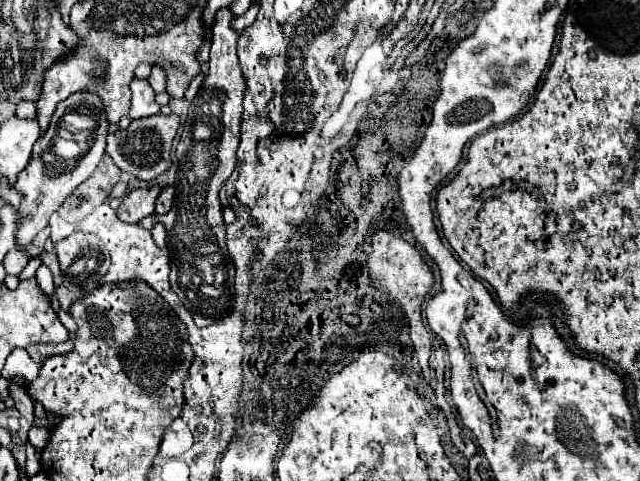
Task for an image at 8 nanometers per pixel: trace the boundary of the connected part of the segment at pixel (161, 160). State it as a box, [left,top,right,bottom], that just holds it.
[107,115,179,181]

